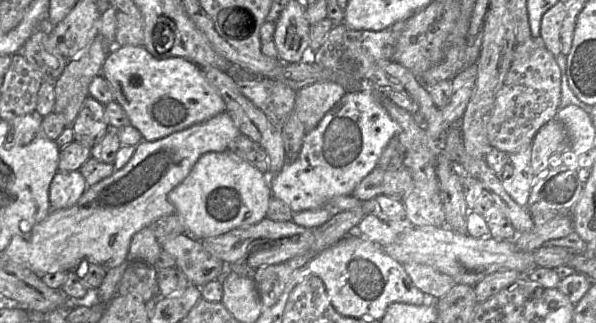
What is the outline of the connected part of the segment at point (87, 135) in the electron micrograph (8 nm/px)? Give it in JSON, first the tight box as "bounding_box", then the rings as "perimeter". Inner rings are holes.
{"bounding_box":[72,96,109,148],"perimeter":[[[87,96],[72,127],[74,140],[92,148],[109,130],[104,105],[92,96]]]}

